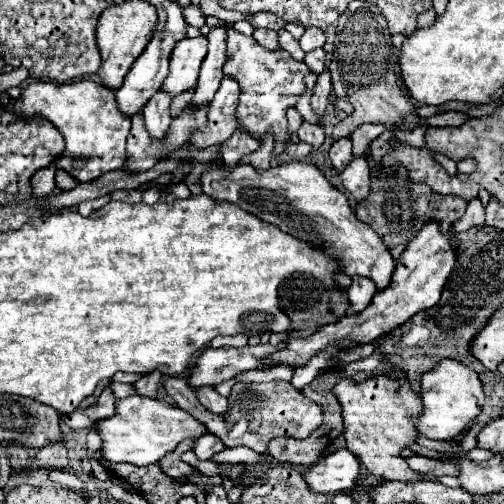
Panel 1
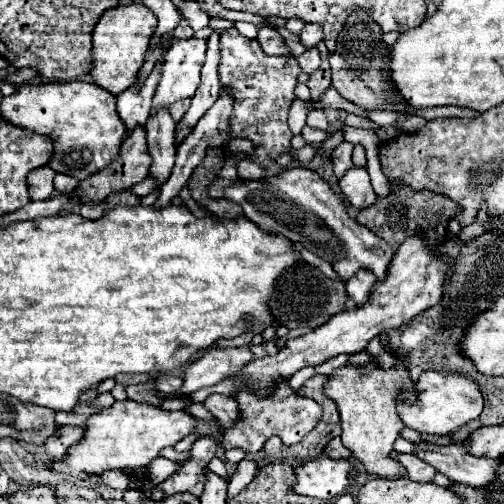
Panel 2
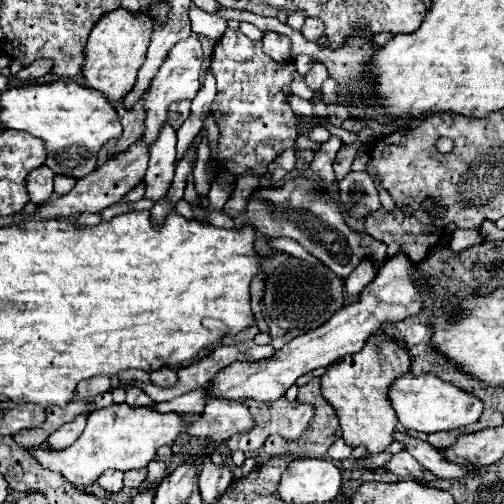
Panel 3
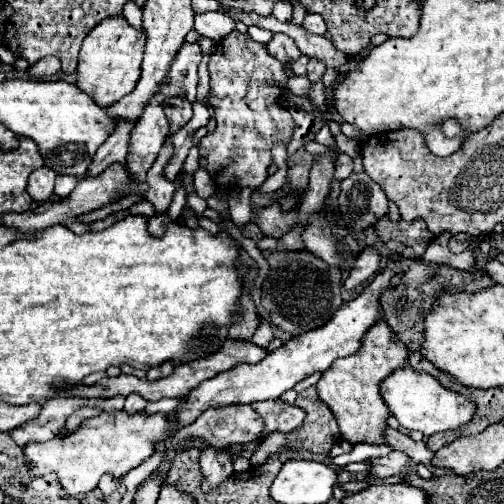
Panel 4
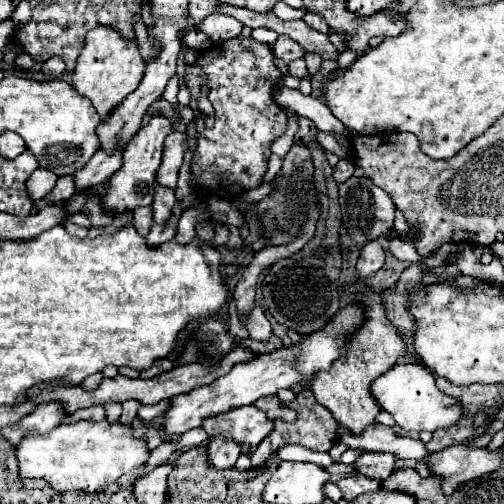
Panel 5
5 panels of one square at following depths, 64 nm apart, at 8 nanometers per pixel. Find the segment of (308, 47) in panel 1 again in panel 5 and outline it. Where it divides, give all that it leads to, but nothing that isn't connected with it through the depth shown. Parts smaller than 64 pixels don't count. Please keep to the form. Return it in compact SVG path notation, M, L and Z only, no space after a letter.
M306 12L306 24L318 32L324 32L328 34L328 28L326 28L326 22L320 14L314 14L314 12Z

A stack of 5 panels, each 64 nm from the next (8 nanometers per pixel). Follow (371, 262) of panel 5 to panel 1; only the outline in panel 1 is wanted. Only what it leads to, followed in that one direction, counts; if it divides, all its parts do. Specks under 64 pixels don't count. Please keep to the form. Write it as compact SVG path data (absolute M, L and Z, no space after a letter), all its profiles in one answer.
M362 276L352 278L352 286L348 288L348 300L354 312L362 312L364 308L368 308L374 294L376 294L376 286L372 284L372 280L362 278Z

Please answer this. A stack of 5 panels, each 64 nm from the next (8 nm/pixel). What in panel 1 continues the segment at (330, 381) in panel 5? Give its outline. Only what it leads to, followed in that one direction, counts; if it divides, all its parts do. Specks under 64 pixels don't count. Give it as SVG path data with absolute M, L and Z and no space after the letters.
M388 376L370 378L362 384L354 384L350 380L342 380L334 386L334 394L338 396L342 404L342 416L344 416L344 438L346 448L356 452L360 456L360 462L366 466L366 470L382 480L398 480L398 482L416 482L422 480L418 472L414 472L406 458L402 456L402 450L416 444L416 420L420 416L420 396L412 392L408 382L390 380Z

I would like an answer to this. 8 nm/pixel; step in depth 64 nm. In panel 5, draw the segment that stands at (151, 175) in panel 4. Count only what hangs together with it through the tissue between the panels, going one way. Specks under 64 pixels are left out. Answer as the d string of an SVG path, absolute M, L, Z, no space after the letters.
M156 184L154 202L152 202L152 208L154 208L154 220L156 220L156 222L164 222L164 220L168 220L168 216L170 216L170 212L172 212L172 206L174 206L174 204L176 204L174 190Z

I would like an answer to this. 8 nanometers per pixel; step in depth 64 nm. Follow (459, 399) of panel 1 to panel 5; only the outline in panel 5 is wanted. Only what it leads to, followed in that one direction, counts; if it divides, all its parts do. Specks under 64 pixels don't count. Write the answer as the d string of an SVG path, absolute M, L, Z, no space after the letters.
M400 362L386 374L376 378L376 382L372 384L372 394L376 400L380 400L380 406L394 416L396 424L406 432L436 432L438 428L456 426L458 420L464 416L462 404L454 396L440 392L434 384L432 374L424 366L412 362Z

